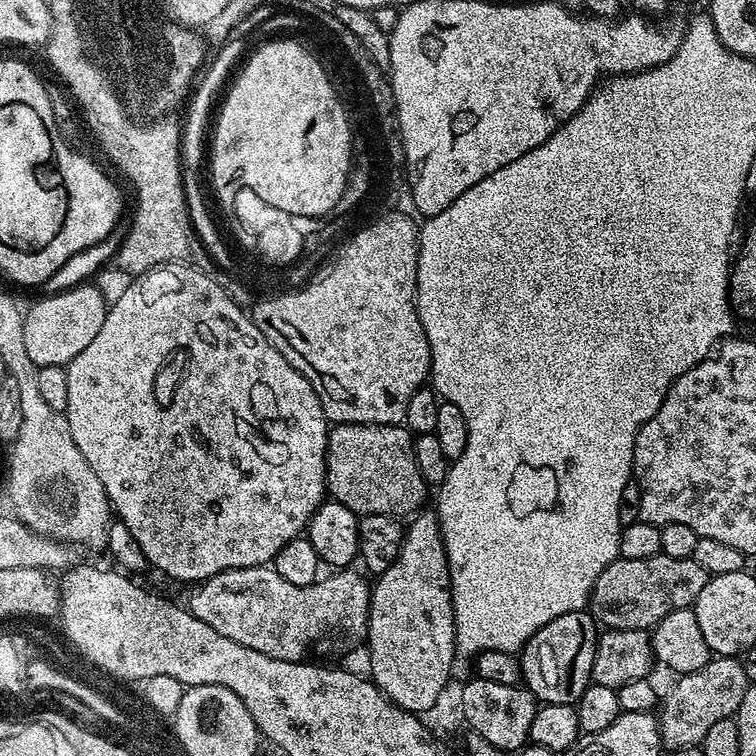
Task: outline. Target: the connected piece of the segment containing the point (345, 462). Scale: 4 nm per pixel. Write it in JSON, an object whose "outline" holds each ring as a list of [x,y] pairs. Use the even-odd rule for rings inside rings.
{"outline":[[[338,424],[328,429],[328,449],[324,455],[326,492],[331,499],[355,512],[357,517],[370,514],[408,518],[425,507],[430,485],[418,474],[414,462],[413,433],[399,424]]]}

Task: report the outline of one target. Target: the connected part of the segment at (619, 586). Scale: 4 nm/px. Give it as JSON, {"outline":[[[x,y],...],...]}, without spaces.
{"outline":[[[663,554],[633,560],[618,558],[613,564],[606,566],[606,570],[602,570],[602,574],[598,574],[598,582],[592,587],[590,611],[605,629],[638,630],[643,628],[651,630],[666,614],[679,608],[692,608],[698,594],[702,594],[702,586],[706,586],[709,578],[708,572],[702,570],[702,566],[698,566],[698,562],[691,559],[670,558]]]}

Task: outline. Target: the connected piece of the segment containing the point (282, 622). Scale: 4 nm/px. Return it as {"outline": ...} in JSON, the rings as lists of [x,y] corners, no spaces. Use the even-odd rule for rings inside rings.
{"outline":[[[261,566],[258,568],[235,568],[234,570],[226,570],[214,574],[209,580],[201,580],[195,585],[196,588],[192,592],[192,597],[186,601],[188,611],[194,614],[194,618],[202,618],[202,622],[206,622],[206,626],[214,626],[214,630],[218,630],[218,634],[226,634],[226,638],[234,638],[234,642],[242,642],[242,646],[250,646],[250,650],[258,650],[258,654],[270,654],[270,658],[278,658],[279,660],[295,660],[303,661],[304,656],[319,640],[328,639],[334,647],[340,648],[343,644],[348,644],[351,640],[363,641],[368,634],[368,607],[372,601],[372,589],[369,581],[364,581],[358,573],[353,570],[336,570],[331,574],[325,575],[323,578],[317,579],[315,584],[299,588],[298,586],[290,586],[290,582],[286,582],[286,578],[282,578],[282,574],[278,574],[275,567]]]}

